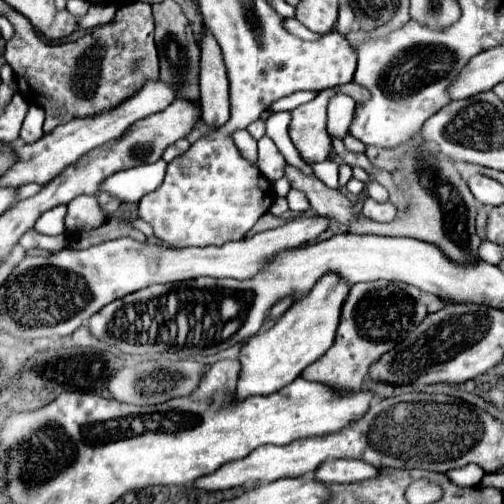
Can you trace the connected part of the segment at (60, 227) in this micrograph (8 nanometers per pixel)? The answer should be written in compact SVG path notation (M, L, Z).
M55 206L41 214L41 218L35 222L35 230L47 236L57 236L65 232L65 214L67 206Z

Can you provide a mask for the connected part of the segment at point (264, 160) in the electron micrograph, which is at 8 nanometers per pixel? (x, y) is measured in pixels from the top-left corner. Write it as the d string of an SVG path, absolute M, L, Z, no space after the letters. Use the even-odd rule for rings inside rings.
M263 136L259 140L259 158L257 158L257 166L263 172L265 178L269 178L271 182L283 178L283 168L285 168L285 158L281 156L281 152L277 150L277 146L273 144L271 138Z

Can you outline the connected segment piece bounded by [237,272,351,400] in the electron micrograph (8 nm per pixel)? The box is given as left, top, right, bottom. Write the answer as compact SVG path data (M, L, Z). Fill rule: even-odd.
M325 274L309 294L297 298L293 306L263 334L255 334L241 350L241 378L237 384L237 400L255 394L273 394L293 382L303 368L321 358L333 344L341 318L341 306L351 286L339 274Z

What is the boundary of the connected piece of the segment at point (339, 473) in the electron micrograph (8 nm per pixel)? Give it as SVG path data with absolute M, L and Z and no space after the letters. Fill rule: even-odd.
M327 460L317 468L315 478L325 484L349 484L373 478L375 474L379 474L377 468L361 460Z

